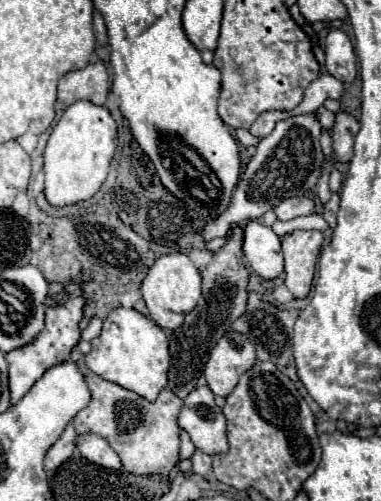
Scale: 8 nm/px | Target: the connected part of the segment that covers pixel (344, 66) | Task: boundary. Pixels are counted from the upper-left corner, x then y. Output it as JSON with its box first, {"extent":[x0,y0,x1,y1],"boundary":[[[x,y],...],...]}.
{"extent":[324,29,358,83],"boundary":[[[334,29],[328,33],[324,41],[324,53],[326,53],[326,69],[330,75],[334,75],[344,83],[352,83],[356,79],[358,73],[356,55],[350,37],[344,31]]]}

